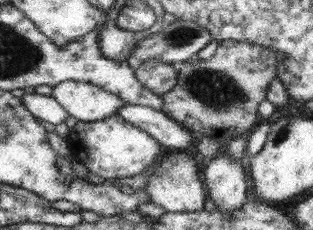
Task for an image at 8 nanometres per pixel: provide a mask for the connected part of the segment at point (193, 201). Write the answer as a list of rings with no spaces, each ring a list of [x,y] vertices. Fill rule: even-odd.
[[[167,151],[163,161],[150,168],[147,187],[152,203],[161,206],[165,212],[194,213],[205,209],[205,201],[210,199],[210,193],[205,191],[205,183],[199,175],[199,165],[195,152]]]

